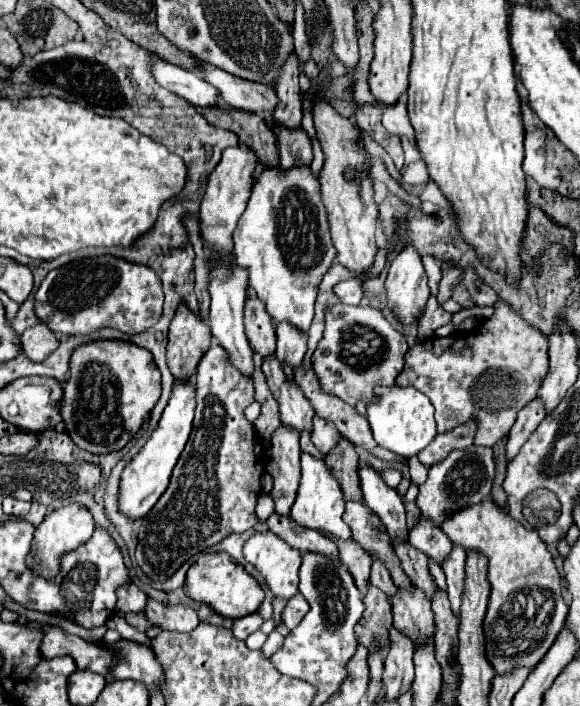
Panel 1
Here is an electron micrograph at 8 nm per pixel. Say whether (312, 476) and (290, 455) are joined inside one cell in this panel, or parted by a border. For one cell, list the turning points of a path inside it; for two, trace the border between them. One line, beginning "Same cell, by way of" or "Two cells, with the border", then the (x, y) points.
Two cells, with the border (290, 515), (291, 508), (293, 507), (293, 504), (295, 503), (297, 497), (297, 490), (300, 484), (302, 474), (302, 453)

